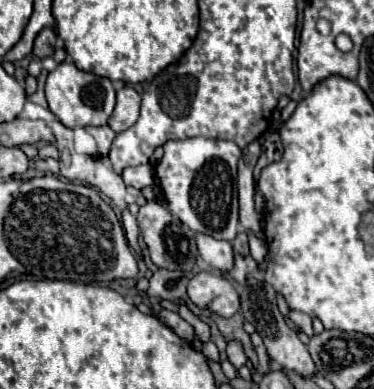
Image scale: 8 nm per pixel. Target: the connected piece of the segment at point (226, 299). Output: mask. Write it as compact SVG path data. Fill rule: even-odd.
M199 272L191 278L187 294L193 304L207 308L221 318L229 318L239 310L239 294L233 284L217 274Z

